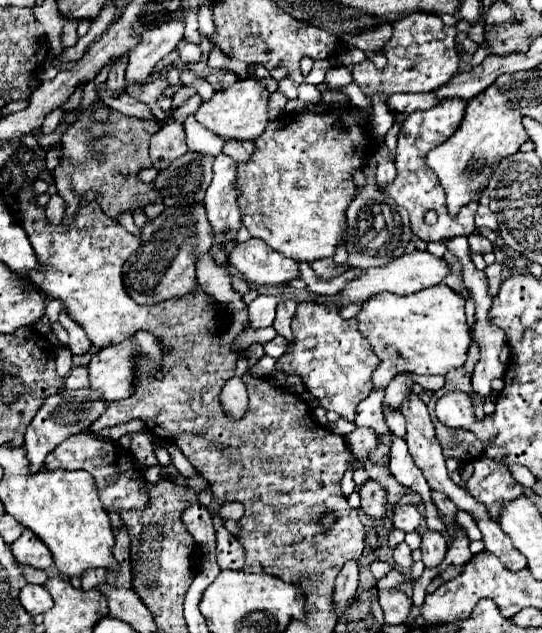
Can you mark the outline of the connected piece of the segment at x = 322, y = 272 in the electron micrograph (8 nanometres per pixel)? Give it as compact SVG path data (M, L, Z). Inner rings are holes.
M333 258L317 260L317 262L313 262L313 264L311 264L311 268L317 272L317 276L319 276L319 278L325 278L325 280L335 278L335 276L339 276L339 274L343 272L343 268L337 268L337 266L333 264Z

